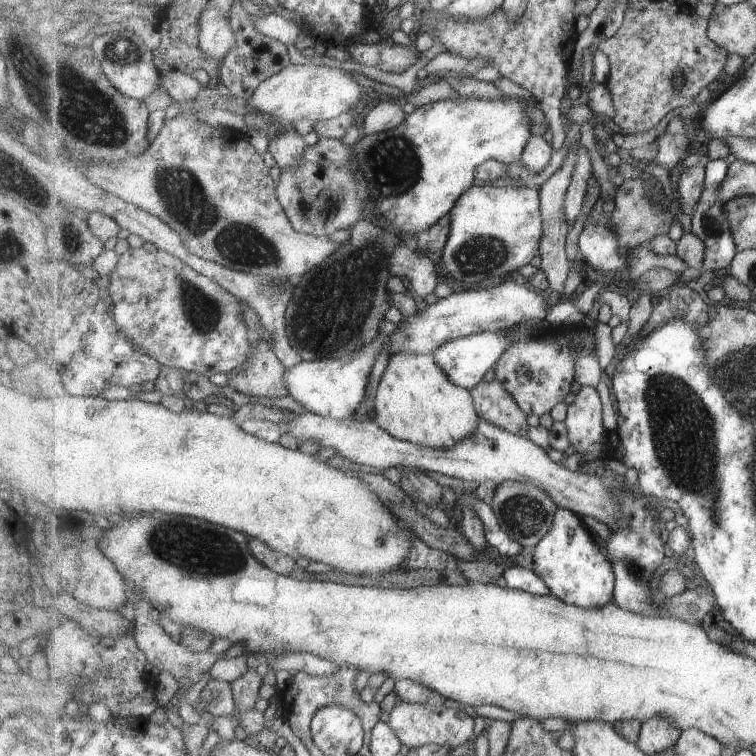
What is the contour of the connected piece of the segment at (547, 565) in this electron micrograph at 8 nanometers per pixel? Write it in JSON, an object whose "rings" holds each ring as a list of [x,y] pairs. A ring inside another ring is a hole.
{"rings":[[[560,509],[553,522],[552,530],[537,544],[534,550],[532,566],[535,571],[546,581],[551,591],[564,602],[586,607],[587,609],[603,609],[615,602],[615,588],[617,574],[614,563],[608,558],[602,541],[595,532],[584,526],[584,522],[576,516],[576,512],[568,509]]]}

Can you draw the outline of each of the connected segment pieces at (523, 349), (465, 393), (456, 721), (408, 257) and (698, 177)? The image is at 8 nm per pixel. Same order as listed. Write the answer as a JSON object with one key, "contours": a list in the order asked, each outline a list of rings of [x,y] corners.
{"contours":[[[[534,338],[528,342],[520,341],[512,344],[495,366],[496,380],[501,381],[514,395],[527,415],[538,414],[541,417],[551,413],[553,408],[556,408],[560,403],[564,403],[568,394],[572,394],[572,386],[574,386],[576,378],[574,376],[576,374],[576,362],[571,345],[561,345],[555,339]]],[[[405,354],[392,357],[378,388],[375,400],[375,421],[392,436],[433,449],[451,449],[459,442],[472,438],[483,421],[476,408],[475,397],[470,389],[453,383],[449,374],[435,359],[435,354]]],[[[397,702],[390,715],[389,723],[410,749],[424,745],[440,745],[448,749],[460,748],[476,736],[476,715],[454,707],[448,708],[446,705],[416,705]]],[[[399,246],[389,258],[389,264],[391,272],[411,285],[414,292],[423,299],[434,294],[440,286],[436,264],[432,262],[432,258],[412,246]]],[[[694,165],[684,170],[679,180],[679,188],[683,194],[682,206],[686,214],[694,214],[707,185],[707,166]]]]}

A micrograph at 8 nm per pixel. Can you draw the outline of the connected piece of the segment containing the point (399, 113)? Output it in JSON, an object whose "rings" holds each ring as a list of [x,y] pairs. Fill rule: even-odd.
{"rings":[[[381,101],[365,116],[363,131],[366,135],[391,131],[399,127],[407,118],[408,114],[400,102]]]}

